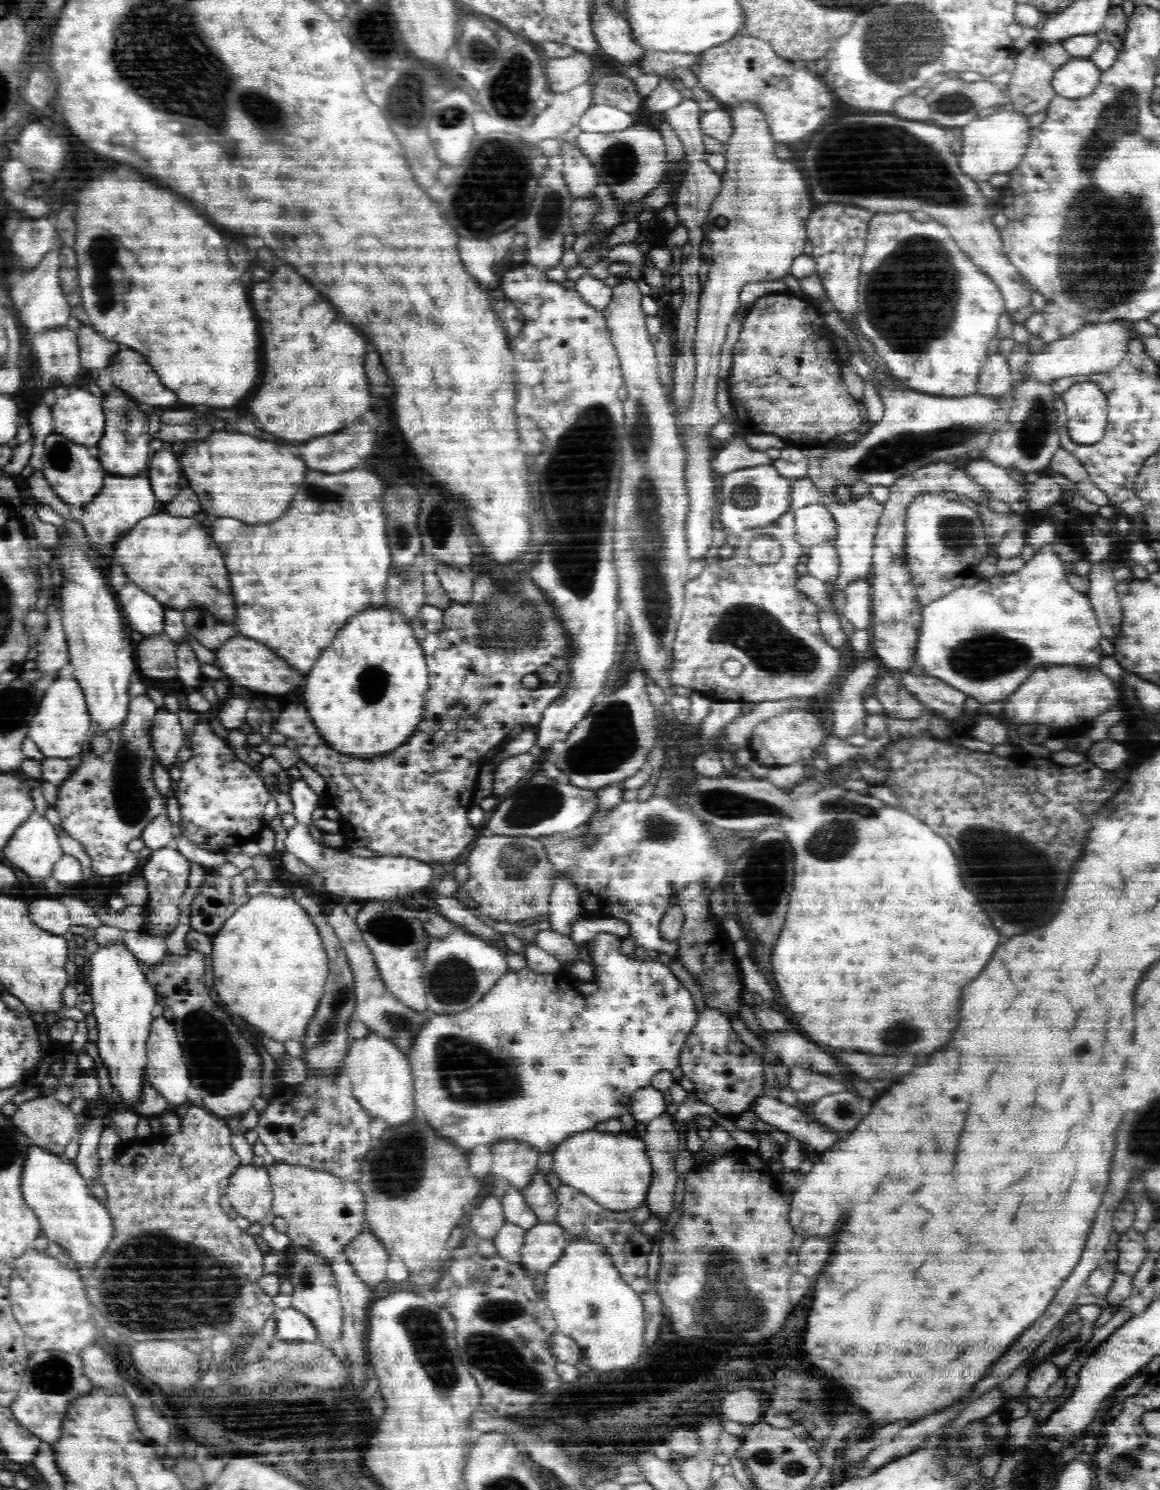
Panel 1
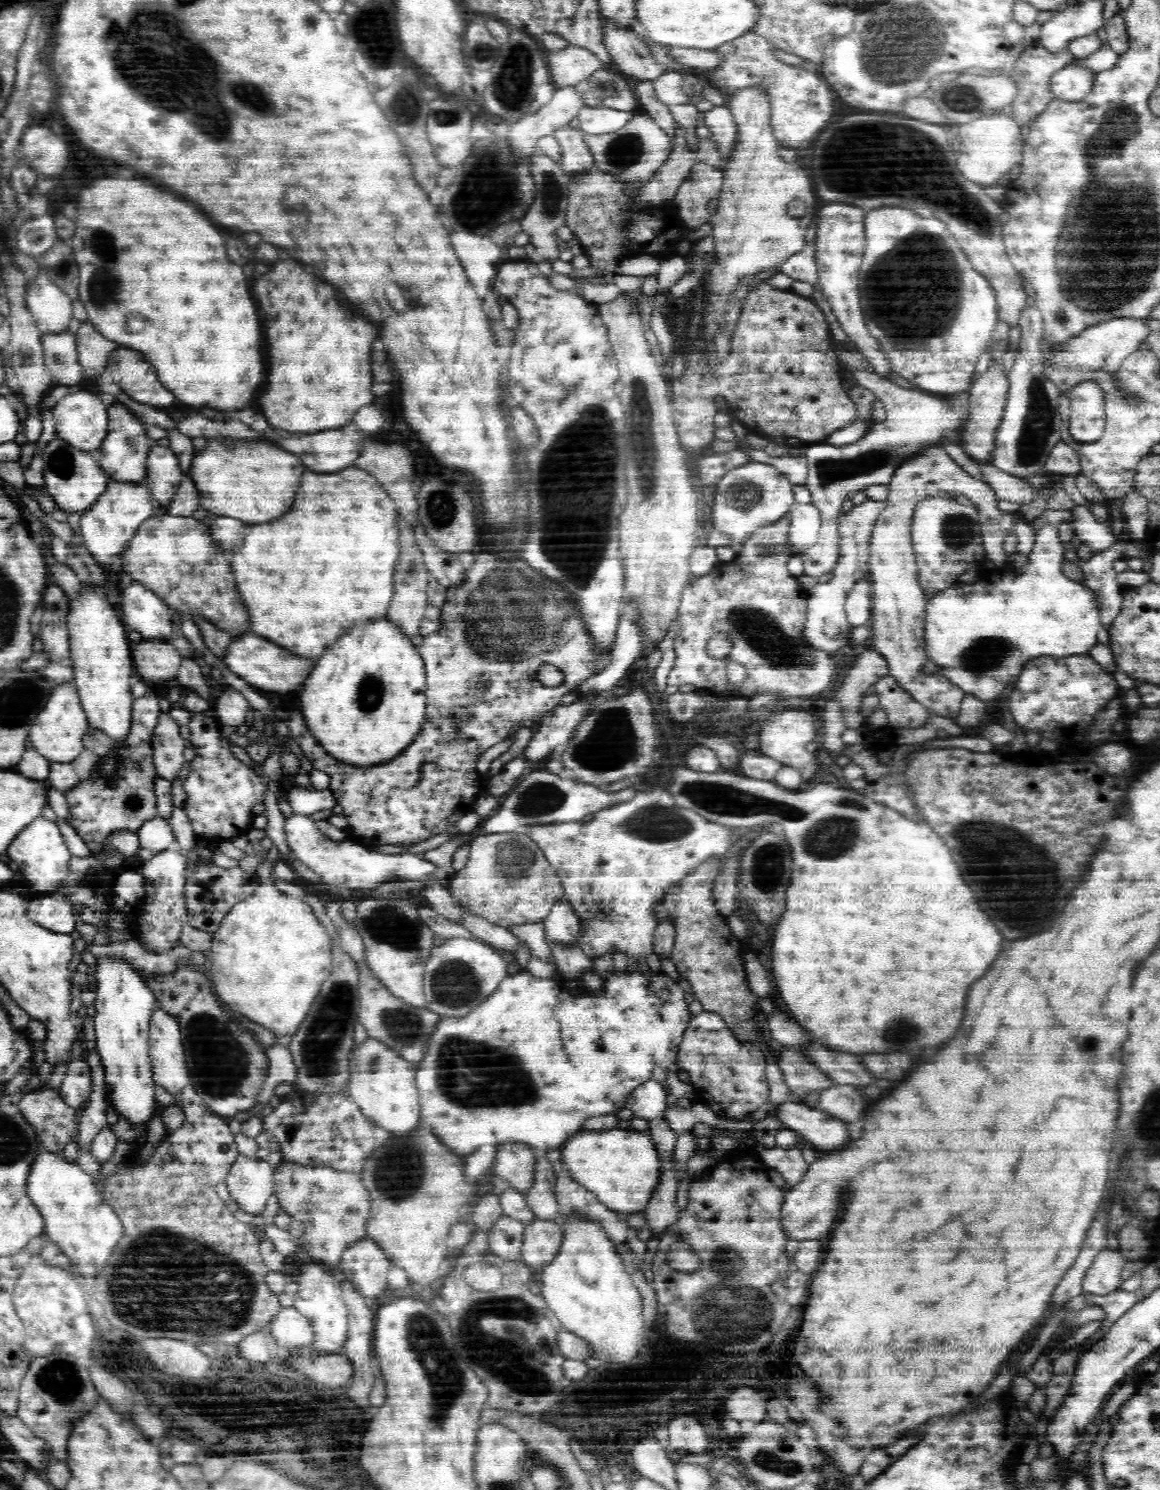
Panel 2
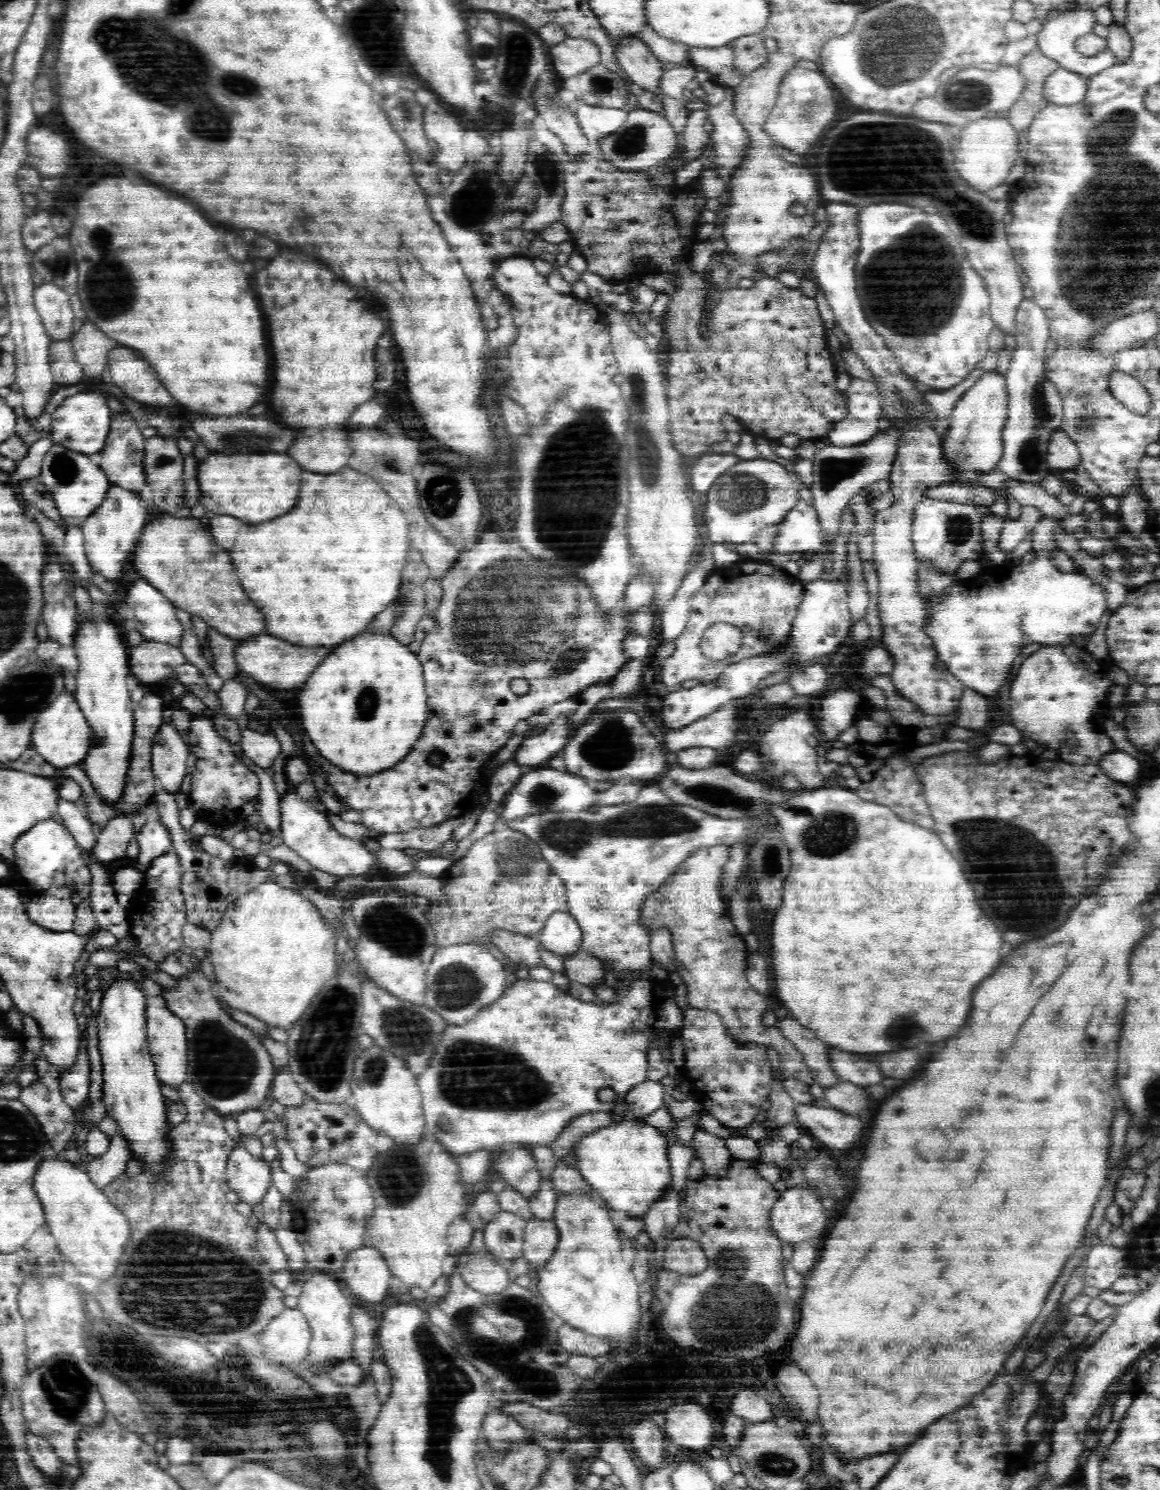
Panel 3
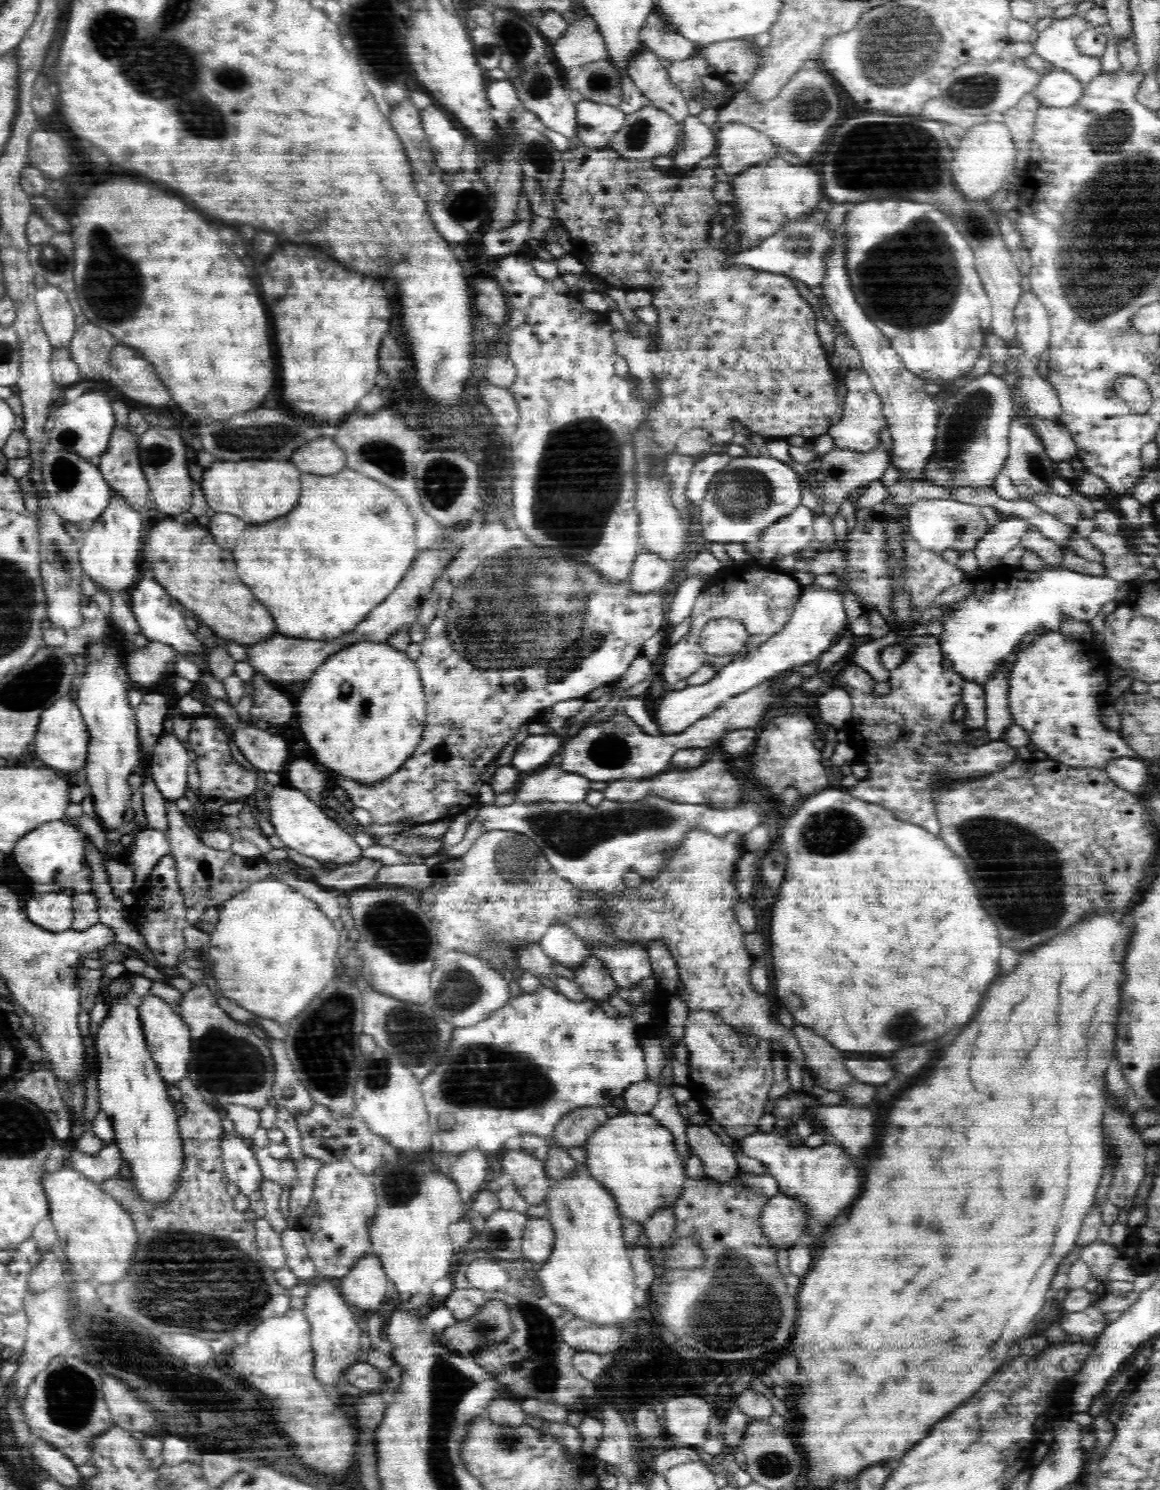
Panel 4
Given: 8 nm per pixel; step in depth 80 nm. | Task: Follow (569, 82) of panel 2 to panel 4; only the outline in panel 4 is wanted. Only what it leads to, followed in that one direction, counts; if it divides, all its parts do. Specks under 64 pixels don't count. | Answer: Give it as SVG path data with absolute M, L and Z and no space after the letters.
M589 15L569 25L566 33L552 45L554 59L565 73L572 68L607 59L609 54L598 25Z

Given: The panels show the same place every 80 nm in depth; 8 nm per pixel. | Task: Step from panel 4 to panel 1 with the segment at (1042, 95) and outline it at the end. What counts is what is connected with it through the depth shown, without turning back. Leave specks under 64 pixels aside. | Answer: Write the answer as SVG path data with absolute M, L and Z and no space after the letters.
M1070 57L1053 74L1051 85L1056 94L1064 98L1084 98L1096 90L1102 72L1090 57Z

